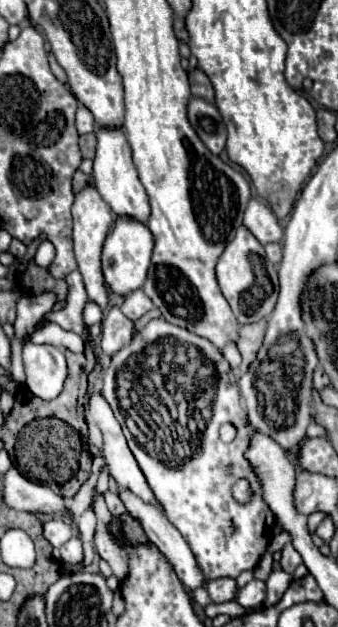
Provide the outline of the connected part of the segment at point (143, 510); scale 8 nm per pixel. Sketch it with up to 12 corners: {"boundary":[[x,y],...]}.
{"boundary":[[119,491],[127,511],[141,521],[147,539],[165,553],[191,591],[205,575],[183,535],[163,511]]}

